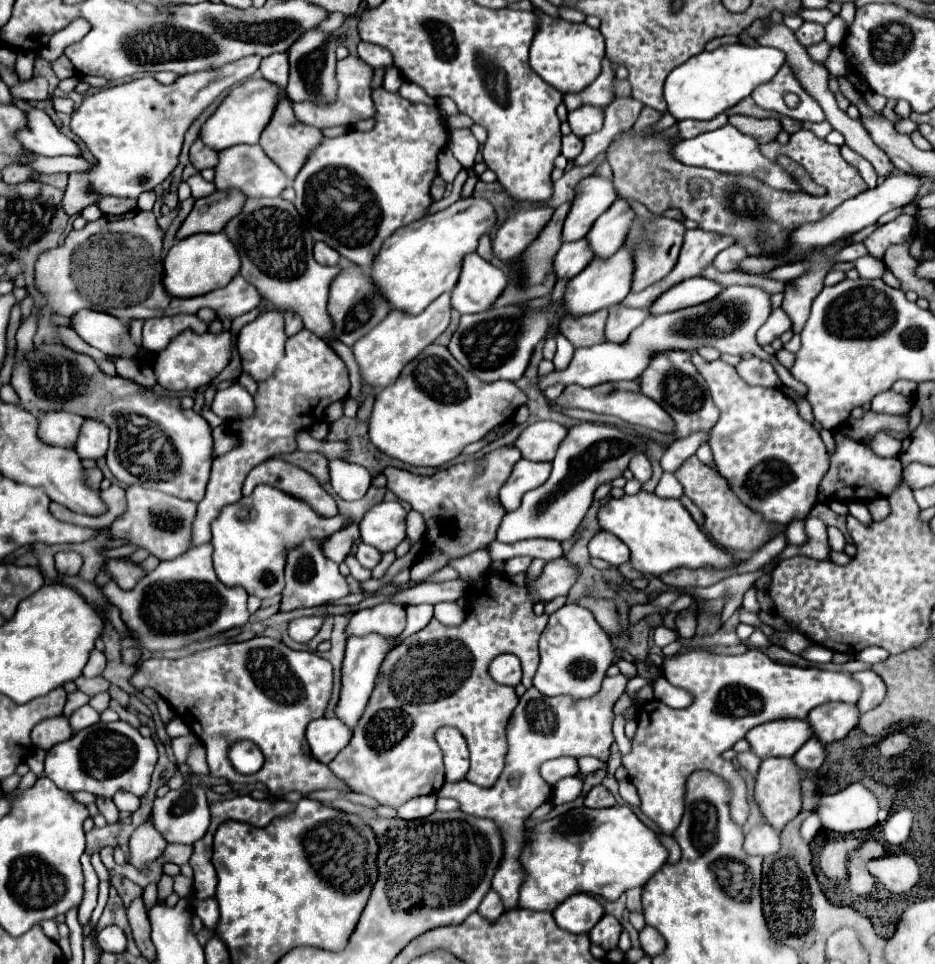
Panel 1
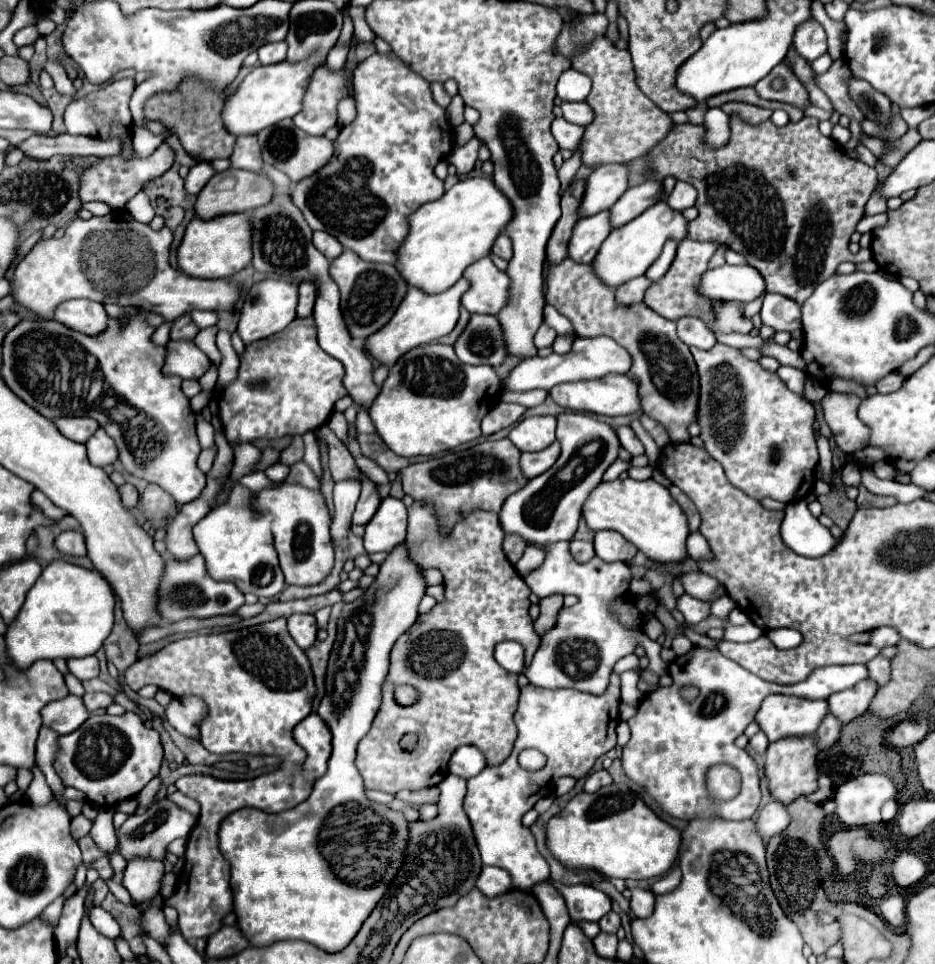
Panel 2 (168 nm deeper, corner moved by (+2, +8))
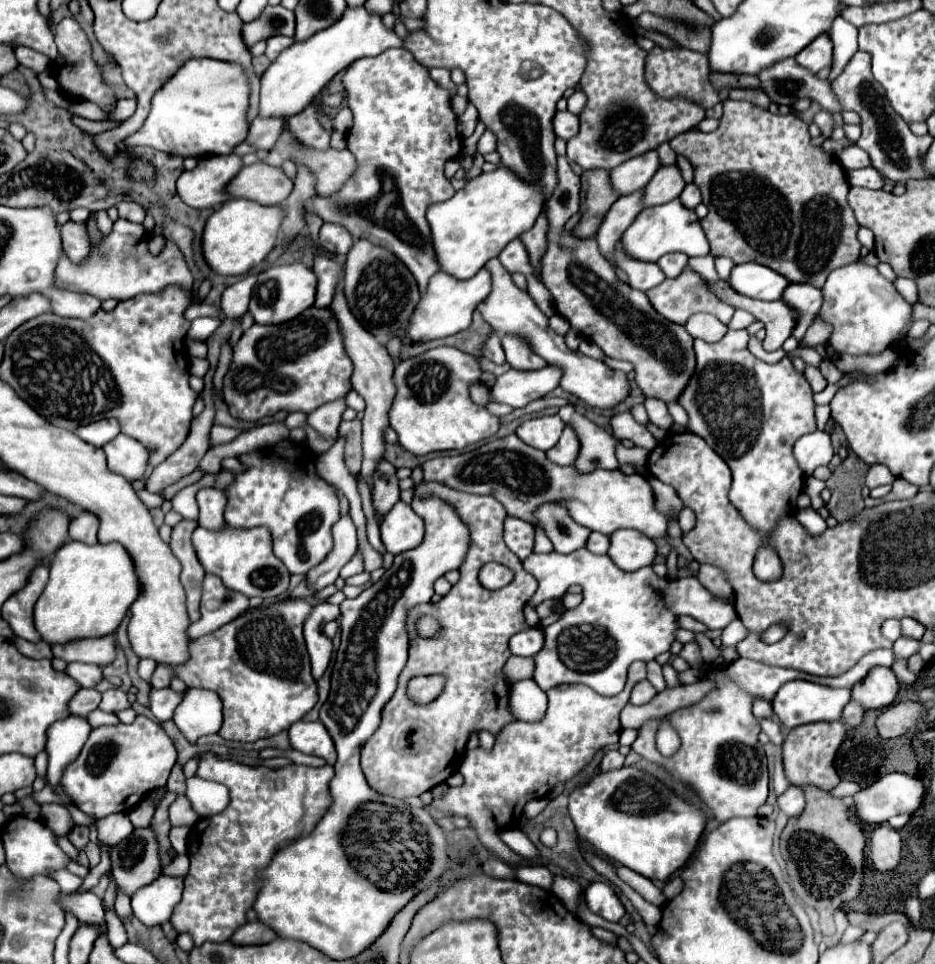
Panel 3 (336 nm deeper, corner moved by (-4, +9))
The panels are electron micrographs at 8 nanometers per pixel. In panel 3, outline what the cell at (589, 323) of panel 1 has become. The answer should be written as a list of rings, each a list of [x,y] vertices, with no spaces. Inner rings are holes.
[[[559,157],[559,169],[557,169],[559,185],[551,199],[547,201],[547,219],[549,219],[549,245],[543,255],[543,283],[551,291],[551,297],[555,301],[557,311],[571,323],[571,327],[577,327],[587,339],[595,341],[607,357],[627,359],[635,367],[635,381],[641,387],[643,395],[649,399],[661,399],[665,403],[677,403],[679,395],[685,391],[693,371],[695,371],[695,353],[693,353],[693,337],[685,331],[683,325],[675,325],[667,321],[663,315],[659,315],[653,305],[649,303],[645,293],[639,293],[627,283],[619,281],[609,261],[599,253],[597,241],[591,239],[577,239],[571,233],[563,235],[563,227],[569,221],[571,215],[579,211],[579,175],[573,173],[569,167],[569,161],[565,157]]]

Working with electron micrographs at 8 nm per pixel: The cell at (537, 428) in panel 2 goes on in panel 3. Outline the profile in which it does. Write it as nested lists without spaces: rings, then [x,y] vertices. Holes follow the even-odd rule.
[[[559,415],[537,417],[537,419],[523,421],[517,427],[517,437],[523,443],[535,447],[535,449],[547,451],[547,449],[551,449],[559,441],[559,435],[561,435],[563,429],[565,429],[565,425],[559,419]]]

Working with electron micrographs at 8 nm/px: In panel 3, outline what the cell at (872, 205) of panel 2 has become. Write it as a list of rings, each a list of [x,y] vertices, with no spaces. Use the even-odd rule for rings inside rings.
[[[873,167],[847,171],[847,179],[851,186],[867,187],[867,189],[881,189],[885,185],[883,175],[879,175],[879,171],[875,171]]]

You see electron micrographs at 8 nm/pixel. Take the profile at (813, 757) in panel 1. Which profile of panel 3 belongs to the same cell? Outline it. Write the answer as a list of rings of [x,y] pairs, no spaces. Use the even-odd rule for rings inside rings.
[[[849,701],[847,703],[847,707],[843,709],[843,713],[841,713],[841,719],[843,719],[843,723],[847,723],[847,727],[849,729],[853,729],[853,727],[857,727],[859,723],[861,723],[861,719],[863,719],[863,707],[859,705],[859,703],[855,703],[855,701]]]

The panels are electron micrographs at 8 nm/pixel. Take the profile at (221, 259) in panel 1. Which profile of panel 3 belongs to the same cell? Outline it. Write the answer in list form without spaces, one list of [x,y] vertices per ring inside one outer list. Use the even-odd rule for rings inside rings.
[[[229,199],[207,219],[203,229],[203,257],[207,265],[223,276],[239,276],[257,267],[273,249],[281,225],[281,207],[267,207],[247,199]]]

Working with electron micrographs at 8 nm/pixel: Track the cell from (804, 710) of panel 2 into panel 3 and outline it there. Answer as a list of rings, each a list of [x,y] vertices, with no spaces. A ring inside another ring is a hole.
[[[789,681],[777,691],[773,699],[773,711],[783,727],[793,729],[805,723],[821,723],[821,721],[839,719],[849,699],[851,699],[851,689],[831,689],[831,687],[823,687],[809,681]]]

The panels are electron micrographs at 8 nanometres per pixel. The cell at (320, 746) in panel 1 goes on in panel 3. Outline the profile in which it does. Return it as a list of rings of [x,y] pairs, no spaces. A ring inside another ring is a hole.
[[[297,721],[289,729],[289,739],[293,749],[307,755],[323,757],[329,765],[333,765],[337,759],[333,739],[331,735],[327,735],[327,729],[321,721]]]

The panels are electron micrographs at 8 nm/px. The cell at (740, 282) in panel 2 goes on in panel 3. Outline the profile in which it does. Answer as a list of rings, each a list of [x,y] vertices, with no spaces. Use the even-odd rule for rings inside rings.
[[[741,263],[735,265],[729,275],[729,287],[739,295],[761,299],[761,301],[775,301],[781,297],[783,289],[789,281],[759,263]]]

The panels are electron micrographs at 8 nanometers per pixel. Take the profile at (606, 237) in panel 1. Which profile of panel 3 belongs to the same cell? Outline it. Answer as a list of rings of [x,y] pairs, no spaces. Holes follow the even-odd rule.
[[[677,165],[671,167],[659,167],[659,171],[653,175],[651,183],[643,189],[643,207],[663,205],[675,197],[681,195],[685,187],[685,181],[679,173]]]

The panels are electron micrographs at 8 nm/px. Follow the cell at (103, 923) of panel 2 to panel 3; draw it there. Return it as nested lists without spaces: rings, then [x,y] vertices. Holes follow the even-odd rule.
[[[91,891],[71,893],[71,895],[63,895],[61,893],[61,905],[63,905],[63,909],[69,909],[79,921],[95,923],[99,927],[107,925],[105,923],[105,905]]]

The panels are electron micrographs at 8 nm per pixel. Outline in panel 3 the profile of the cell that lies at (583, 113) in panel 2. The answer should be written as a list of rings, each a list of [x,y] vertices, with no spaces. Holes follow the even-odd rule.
[[[573,93],[569,99],[567,99],[567,111],[571,111],[573,115],[579,115],[583,111],[587,103],[587,97],[583,93]]]

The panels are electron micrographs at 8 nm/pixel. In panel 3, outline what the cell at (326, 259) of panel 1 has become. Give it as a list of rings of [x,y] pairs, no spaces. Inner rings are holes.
[[[325,223],[319,231],[319,243],[333,255],[345,255],[353,245],[353,237],[347,229],[333,223]]]

